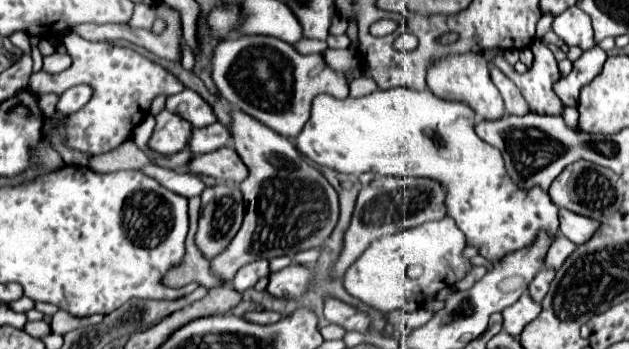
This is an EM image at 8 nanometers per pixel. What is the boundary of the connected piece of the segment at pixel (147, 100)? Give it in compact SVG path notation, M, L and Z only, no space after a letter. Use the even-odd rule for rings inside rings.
M68 35L64 47L72 57L72 67L58 75L34 73L30 77L28 91L44 95L64 93L66 89L82 83L92 87L92 99L80 111L64 117L64 145L80 153L100 155L116 149L132 135L132 129L144 119L156 95L174 95L184 89L172 73L132 49L116 47L110 43L92 43L78 35Z

